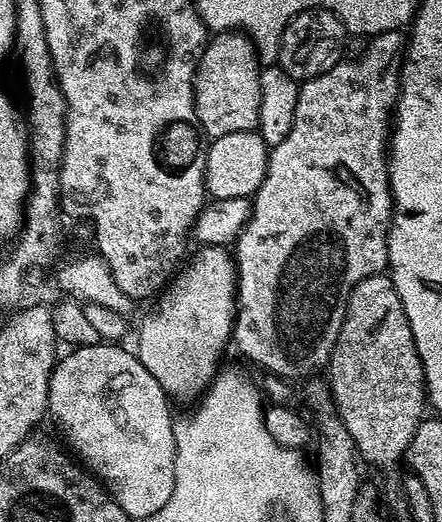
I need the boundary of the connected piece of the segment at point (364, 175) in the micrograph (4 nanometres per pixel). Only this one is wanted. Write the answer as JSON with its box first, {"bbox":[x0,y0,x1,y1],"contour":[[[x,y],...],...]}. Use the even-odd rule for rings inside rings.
{"bbox":[232,31,404,382],"contour":[[[401,31],[385,32],[369,37],[366,49],[355,60],[343,59],[324,74],[311,80],[301,81],[296,102],[296,118],[288,138],[270,148],[270,161],[266,167],[264,182],[252,197],[250,219],[232,244],[232,255],[236,269],[236,311],[234,313],[233,343],[254,364],[259,364],[267,373],[289,382],[309,377],[317,368],[325,369],[333,352],[345,318],[346,298],[362,279],[385,273],[388,268],[388,238],[390,216],[394,213],[394,199],[390,196],[390,169],[388,167],[388,141],[392,131],[394,109],[398,107],[398,93],[402,91],[402,57],[404,36]]]}

